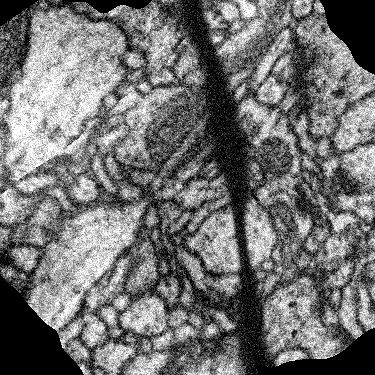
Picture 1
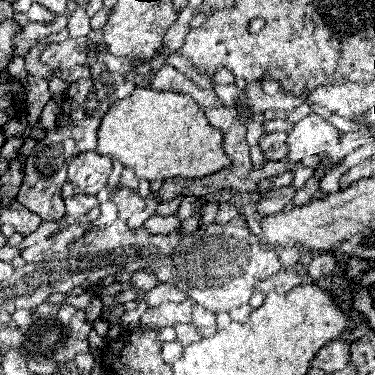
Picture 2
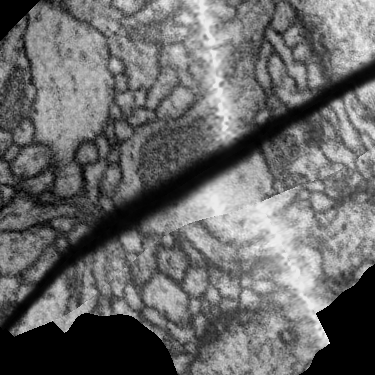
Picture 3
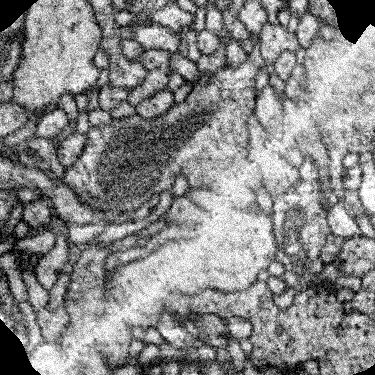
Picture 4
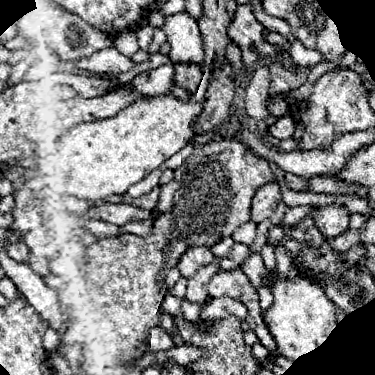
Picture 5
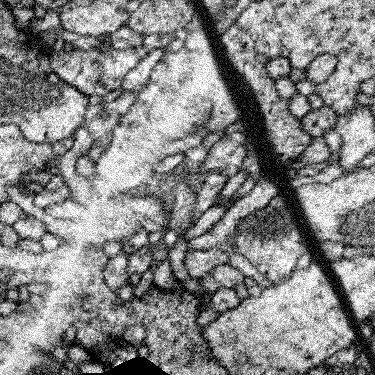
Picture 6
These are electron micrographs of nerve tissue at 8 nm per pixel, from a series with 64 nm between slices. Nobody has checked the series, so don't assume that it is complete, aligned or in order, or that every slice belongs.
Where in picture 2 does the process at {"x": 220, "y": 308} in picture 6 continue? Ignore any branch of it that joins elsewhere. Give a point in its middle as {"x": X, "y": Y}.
{"x": 187, "y": 335}

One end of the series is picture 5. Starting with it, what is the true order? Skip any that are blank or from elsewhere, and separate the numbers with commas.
5, 4, 3, 1, 2, 6

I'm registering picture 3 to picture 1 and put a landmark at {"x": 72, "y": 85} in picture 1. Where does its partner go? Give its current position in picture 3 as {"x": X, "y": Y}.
{"x": 80, "y": 98}

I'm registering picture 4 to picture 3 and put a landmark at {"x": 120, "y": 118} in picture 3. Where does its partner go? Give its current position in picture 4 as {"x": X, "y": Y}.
{"x": 98, "y": 103}

